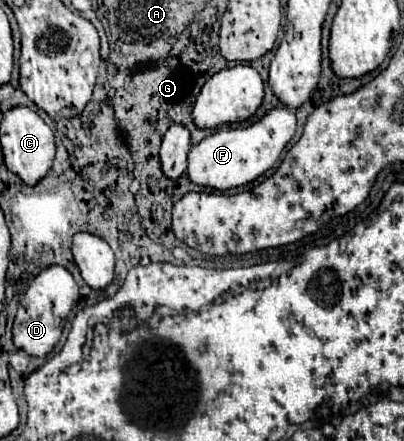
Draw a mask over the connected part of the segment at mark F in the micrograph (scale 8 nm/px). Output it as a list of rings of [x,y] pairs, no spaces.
[[[273,108],[259,122],[247,128],[217,130],[215,134],[205,136],[199,144],[191,148],[187,176],[193,184],[217,190],[245,186],[275,166],[279,154],[283,152],[287,142],[295,136],[295,130],[297,130],[295,110],[291,108]]]

